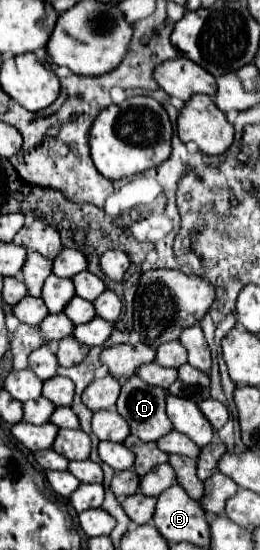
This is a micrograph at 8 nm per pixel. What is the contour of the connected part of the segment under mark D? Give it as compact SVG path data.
M131 377L123 383L117 399L117 413L129 423L131 433L141 441L157 441L173 429L165 413L167 389L159 389Z

